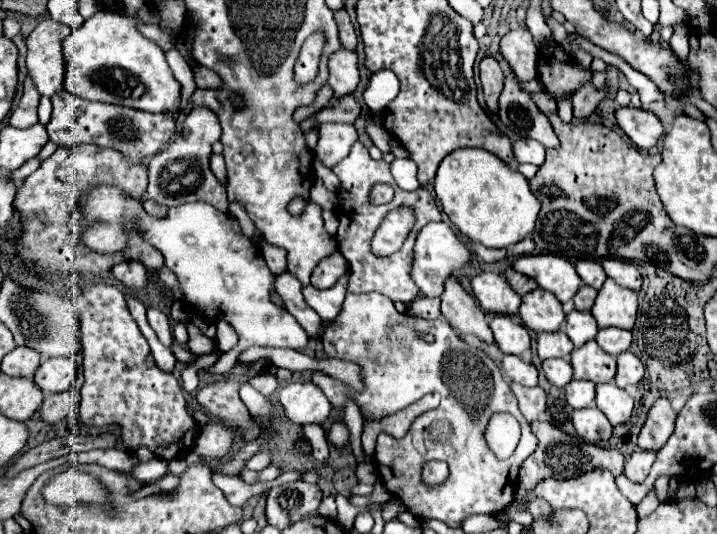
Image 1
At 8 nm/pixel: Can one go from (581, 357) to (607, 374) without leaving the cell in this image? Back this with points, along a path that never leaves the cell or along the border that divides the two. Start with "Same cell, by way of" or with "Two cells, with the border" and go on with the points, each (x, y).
Same cell, by way of (588, 353), (594, 370)

